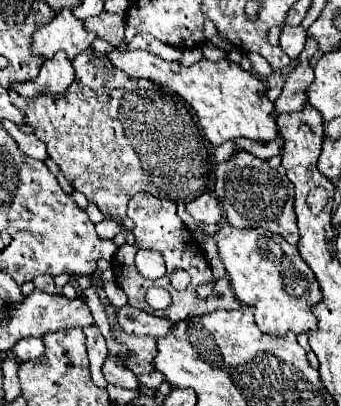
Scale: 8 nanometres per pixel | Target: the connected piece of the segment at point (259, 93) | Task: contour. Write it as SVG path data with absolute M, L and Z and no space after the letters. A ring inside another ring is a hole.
M112 50L108 52L108 60L114 64L114 68L126 72L132 78L148 78L170 86L176 94L180 94L196 110L200 126L214 146L234 138L272 142L278 136L274 104L266 98L266 86L254 74L242 70L234 62L210 62L202 58L200 62L184 68L178 62L166 62L146 50Z

